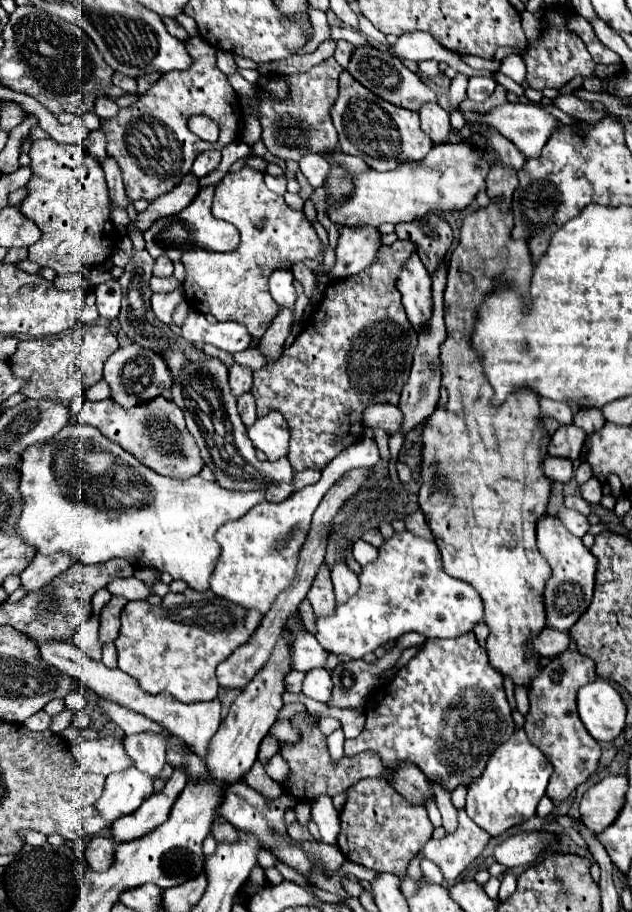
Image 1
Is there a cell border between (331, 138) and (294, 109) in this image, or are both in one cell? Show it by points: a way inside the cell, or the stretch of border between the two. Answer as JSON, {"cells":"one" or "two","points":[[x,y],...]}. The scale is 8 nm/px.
{"cells":"one","points":[[330,143],[316,134]]}

